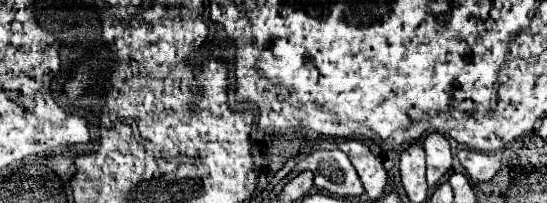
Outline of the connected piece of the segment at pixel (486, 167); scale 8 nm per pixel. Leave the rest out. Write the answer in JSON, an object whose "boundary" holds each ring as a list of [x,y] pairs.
{"boundary":[[[464,149],[464,151],[458,151],[458,159],[462,167],[466,169],[466,173],[474,181],[480,181],[480,183],[492,179],[500,171],[500,159],[496,155],[486,155],[486,153]]]}

